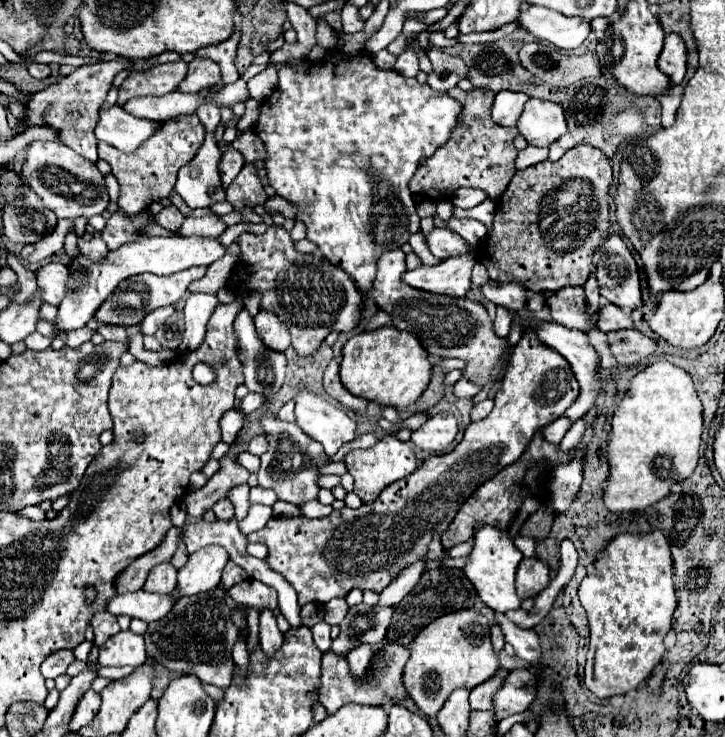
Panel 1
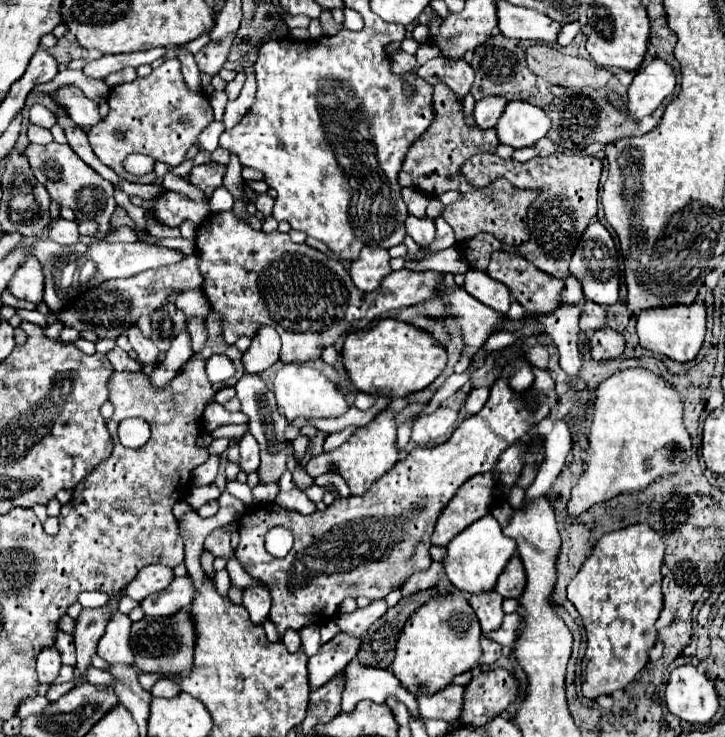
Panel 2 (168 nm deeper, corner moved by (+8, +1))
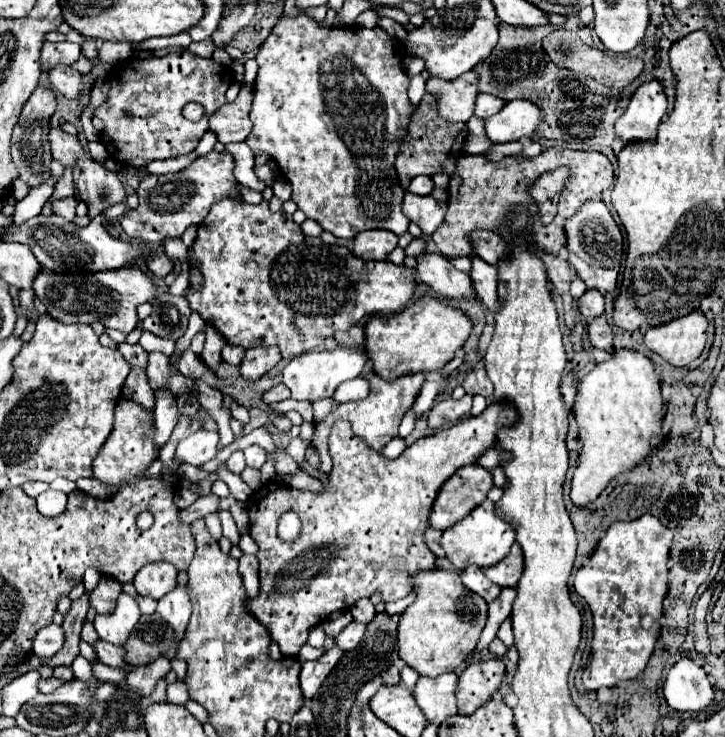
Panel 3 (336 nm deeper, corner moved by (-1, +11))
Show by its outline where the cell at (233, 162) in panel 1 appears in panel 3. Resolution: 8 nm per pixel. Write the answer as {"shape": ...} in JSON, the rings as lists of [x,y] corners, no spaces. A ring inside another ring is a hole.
{"shape":[[[211,151],[199,159],[195,159],[187,169],[173,173],[173,175],[149,175],[141,179],[137,187],[137,197],[139,197],[139,207],[127,211],[119,223],[127,237],[139,239],[145,243],[149,255],[147,255],[147,265],[149,271],[155,275],[155,279],[165,277],[171,269],[173,263],[163,255],[161,243],[165,237],[181,237],[183,231],[189,225],[199,225],[213,203],[225,199],[225,197],[237,197],[237,181],[233,175],[233,157],[231,153],[223,151]]]}

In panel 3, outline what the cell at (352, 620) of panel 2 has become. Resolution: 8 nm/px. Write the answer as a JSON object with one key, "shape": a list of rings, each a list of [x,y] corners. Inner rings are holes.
{"shape":[[[351,621],[337,637],[335,637],[335,643],[343,649],[343,651],[351,651],[355,649],[355,645],[359,645],[363,633],[365,633],[365,627],[367,623],[361,623],[361,621]]]}

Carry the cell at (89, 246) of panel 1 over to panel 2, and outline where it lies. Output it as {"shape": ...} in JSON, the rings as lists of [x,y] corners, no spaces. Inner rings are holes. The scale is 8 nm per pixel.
{"shape":[[[62,217],[52,219],[48,223],[48,237],[54,239],[60,245],[72,245],[78,243],[78,223],[76,221],[66,221]]]}

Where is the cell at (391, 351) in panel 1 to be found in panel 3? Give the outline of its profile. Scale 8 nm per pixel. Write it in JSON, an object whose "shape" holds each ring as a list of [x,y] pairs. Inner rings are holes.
{"shape":[[[421,297],[411,307],[405,307],[399,313],[393,313],[387,317],[373,317],[365,325],[365,351],[373,363],[373,371],[385,381],[395,381],[397,377],[413,375],[419,371],[429,373],[429,371],[443,369],[455,357],[455,351],[463,347],[469,333],[471,333],[471,321],[461,311],[443,305],[435,297]]]}

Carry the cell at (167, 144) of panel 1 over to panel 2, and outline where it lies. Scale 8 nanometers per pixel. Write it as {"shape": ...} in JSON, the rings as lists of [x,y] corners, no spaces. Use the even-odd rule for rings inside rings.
{"shape":[[[178,59],[164,61],[148,77],[138,77],[132,83],[116,85],[114,89],[110,89],[108,105],[110,105],[108,117],[90,129],[88,139],[90,139],[94,153],[98,155],[102,163],[114,169],[120,177],[134,181],[134,183],[152,183],[152,177],[150,173],[142,177],[128,175],[122,165],[126,155],[142,153],[142,155],[152,157],[154,161],[180,165],[188,149],[196,143],[200,131],[210,121],[214,121],[214,111],[206,95],[194,93],[186,87]],[[116,129],[124,131],[126,137],[122,141],[114,137]]]}

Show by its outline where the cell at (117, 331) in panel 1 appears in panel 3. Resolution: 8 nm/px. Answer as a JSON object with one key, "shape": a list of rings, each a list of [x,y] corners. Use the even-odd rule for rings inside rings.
{"shape":[[[131,367],[125,385],[123,385],[123,393],[127,399],[135,399],[137,403],[141,403],[145,409],[153,409],[153,389],[151,385],[147,385],[147,373],[141,367]]]}

